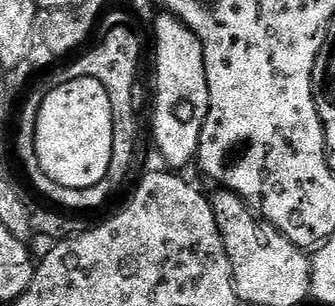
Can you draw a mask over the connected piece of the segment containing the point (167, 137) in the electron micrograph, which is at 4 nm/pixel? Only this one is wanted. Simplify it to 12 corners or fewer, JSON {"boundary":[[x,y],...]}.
{"boundary":[[156,21],[152,133],[180,171],[208,114],[202,43]]}

